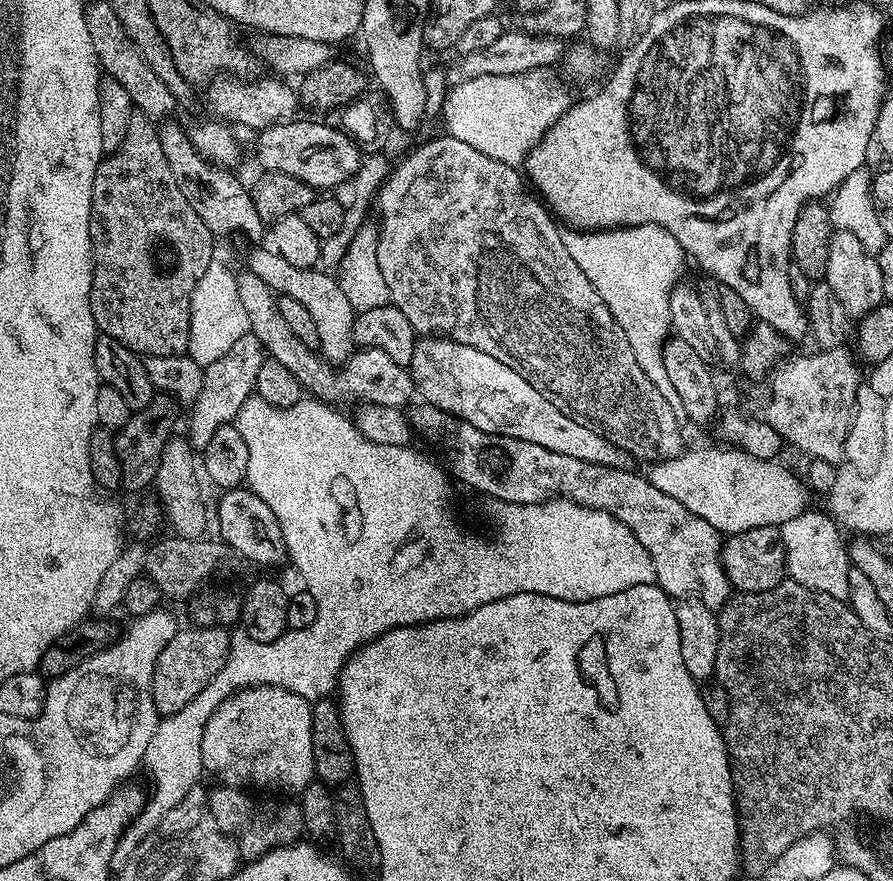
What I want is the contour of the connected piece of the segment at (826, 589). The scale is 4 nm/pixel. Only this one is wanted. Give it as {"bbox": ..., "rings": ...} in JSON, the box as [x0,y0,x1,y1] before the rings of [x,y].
{"bbox":[779,510,850,601],"rings":[[[805,510],[779,526],[786,550],[787,575],[794,582],[822,594],[830,594],[842,601],[848,599],[850,561],[845,541],[840,541],[841,529],[827,511]]]}

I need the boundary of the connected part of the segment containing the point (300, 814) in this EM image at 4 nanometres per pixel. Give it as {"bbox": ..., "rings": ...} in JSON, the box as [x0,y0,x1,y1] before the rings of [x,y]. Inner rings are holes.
{"bbox":[208,786,305,861],"rings":[[[216,786],[208,792],[208,808],[212,811],[214,822],[220,829],[233,837],[236,849],[245,861],[257,860],[275,848],[287,848],[305,835],[304,811],[299,803],[287,804],[284,800],[256,801],[255,795],[239,788]]]}

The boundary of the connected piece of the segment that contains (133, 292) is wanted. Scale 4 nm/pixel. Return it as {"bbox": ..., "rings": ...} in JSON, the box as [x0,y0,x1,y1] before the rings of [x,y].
{"bbox":[90,114,214,358],"rings":[[[143,114],[133,115],[126,138],[122,138],[122,144],[114,153],[105,155],[94,174],[94,186],[92,187],[92,205],[90,206],[90,242],[92,243],[92,289],[90,290],[90,310],[94,314],[97,333],[109,336],[126,346],[131,352],[143,358],[145,356],[183,356],[188,351],[188,339],[190,338],[190,298],[194,286],[198,286],[198,278],[206,271],[206,266],[214,258],[212,252],[212,240],[214,234],[194,214],[194,206],[178,190],[178,182],[174,182],[174,174],[170,174],[170,162],[166,162],[166,154],[162,154],[162,142],[157,125],[149,117]]]}

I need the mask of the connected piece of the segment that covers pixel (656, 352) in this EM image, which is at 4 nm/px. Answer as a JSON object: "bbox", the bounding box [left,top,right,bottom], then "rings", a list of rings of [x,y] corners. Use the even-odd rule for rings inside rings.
{"bbox":[561,224,686,403],"rings":[[[643,224],[633,228],[610,228],[607,230],[564,230],[561,231],[562,246],[570,250],[570,258],[578,262],[582,274],[590,278],[590,282],[598,290],[602,302],[614,314],[618,326],[626,334],[626,342],[630,342],[630,350],[634,350],[634,358],[638,358],[638,366],[646,370],[646,378],[658,386],[658,394],[666,398],[666,402],[677,403],[676,392],[670,386],[670,378],[666,378],[666,370],[662,364],[662,350],[670,336],[670,321],[668,319],[668,295],[676,284],[681,283],[684,272],[686,253],[679,242],[662,226]]]}

